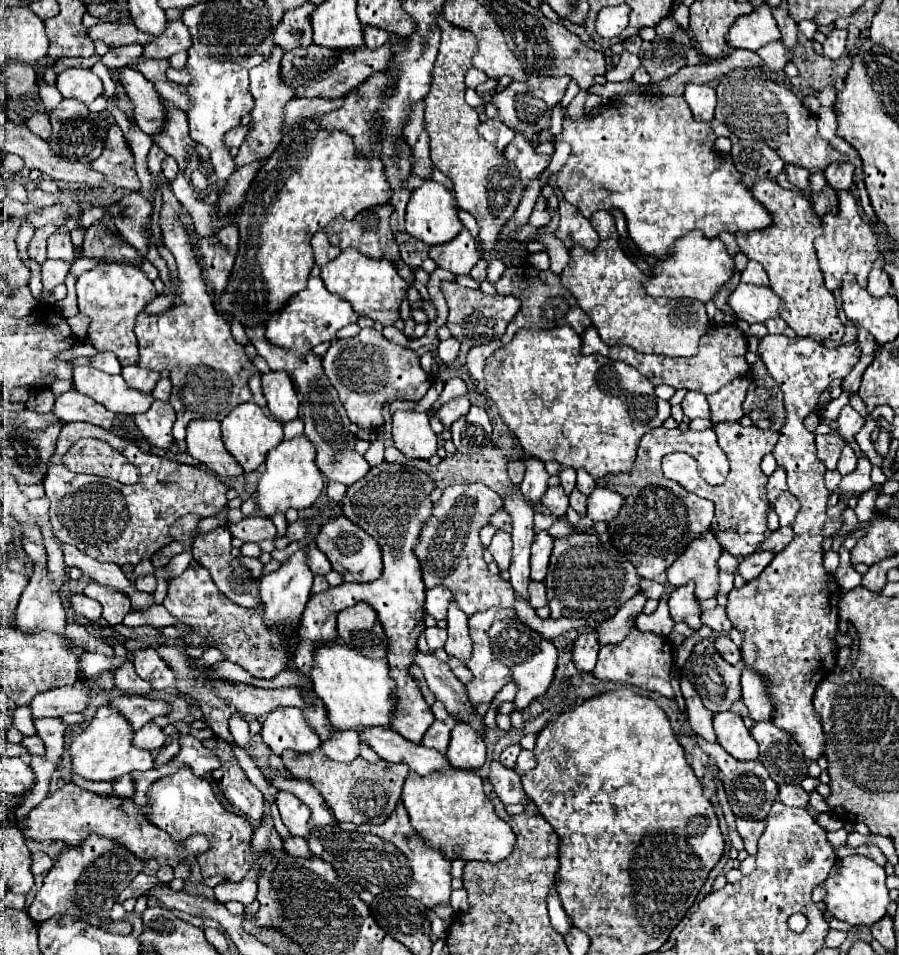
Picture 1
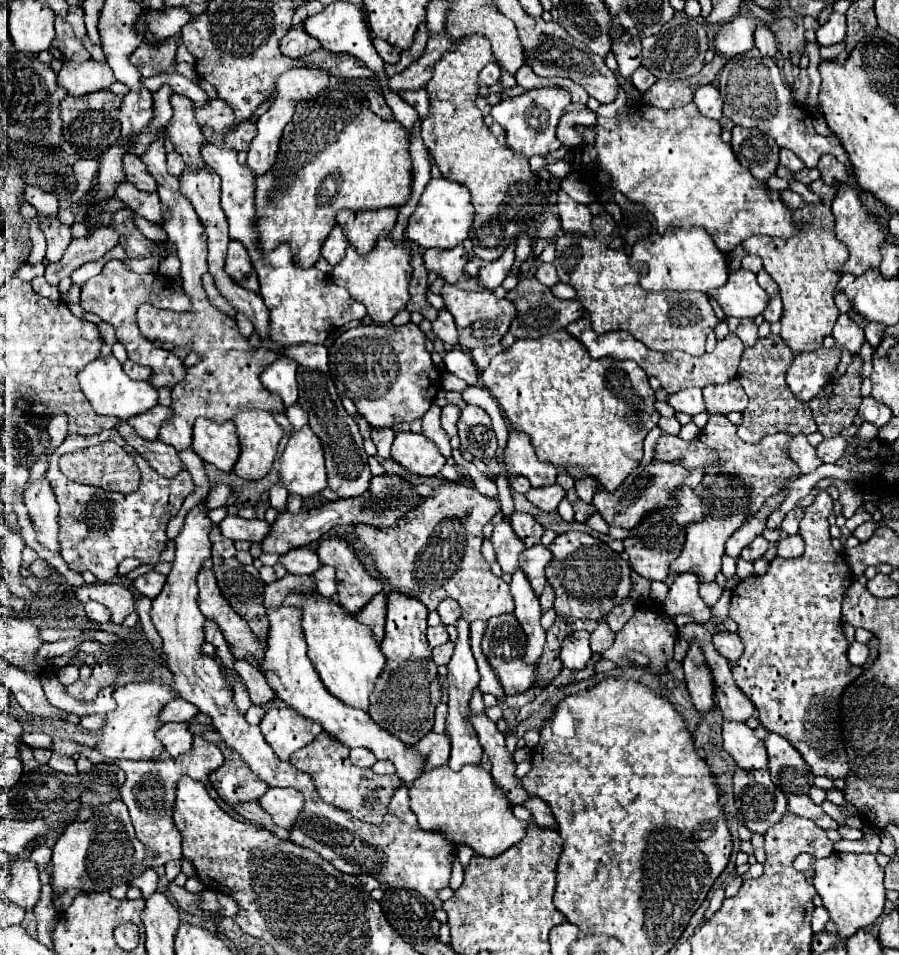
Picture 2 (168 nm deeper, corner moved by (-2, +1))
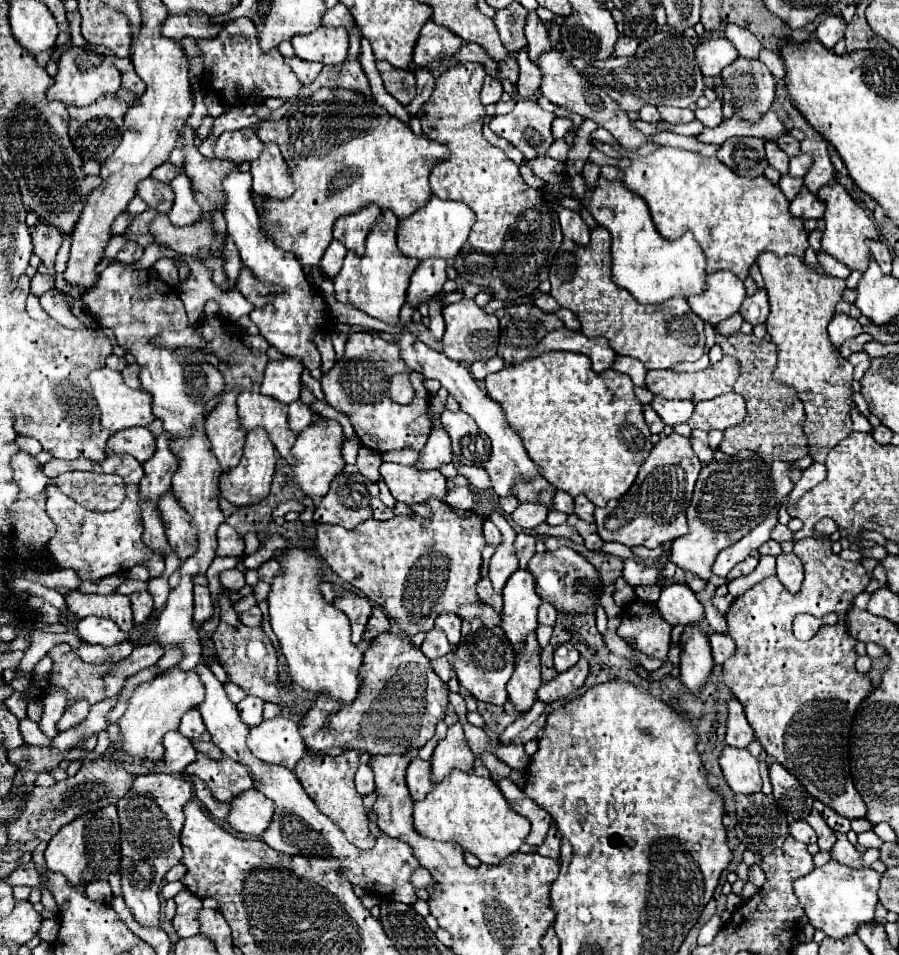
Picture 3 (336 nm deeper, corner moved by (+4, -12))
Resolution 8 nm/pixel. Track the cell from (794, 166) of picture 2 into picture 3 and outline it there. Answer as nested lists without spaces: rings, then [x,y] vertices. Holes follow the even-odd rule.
[[[771,140],[765,142],[765,152],[767,152],[769,164],[771,164],[773,168],[777,168],[781,174],[787,174],[787,168],[789,168],[789,156],[787,156],[783,150],[779,150],[779,146],[777,146],[775,142],[771,142]]]

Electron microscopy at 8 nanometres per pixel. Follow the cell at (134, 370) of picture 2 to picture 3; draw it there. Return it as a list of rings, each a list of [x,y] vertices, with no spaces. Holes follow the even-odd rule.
[[[129,364],[121,374],[123,374],[123,380],[125,380],[125,384],[129,388],[141,388],[141,382],[139,382],[139,366]]]

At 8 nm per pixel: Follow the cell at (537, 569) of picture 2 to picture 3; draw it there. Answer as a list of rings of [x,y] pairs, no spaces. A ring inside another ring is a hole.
[[[517,570],[503,588],[503,616],[501,628],[511,642],[515,656],[525,648],[525,638],[537,630],[537,610],[541,598],[535,592],[535,578],[531,572]]]

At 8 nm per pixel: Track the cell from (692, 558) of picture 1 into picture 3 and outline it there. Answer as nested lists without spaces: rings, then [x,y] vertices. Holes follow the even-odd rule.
[[[741,452],[739,456],[729,456],[705,464],[697,478],[693,500],[687,510],[691,532],[671,544],[671,560],[679,568],[707,580],[711,576],[711,566],[717,554],[759,526],[773,512],[775,504],[777,498],[771,464],[759,456]]]

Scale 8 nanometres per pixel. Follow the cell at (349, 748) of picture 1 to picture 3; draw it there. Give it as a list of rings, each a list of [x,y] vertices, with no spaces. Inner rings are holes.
[[[363,762],[363,764],[359,766],[359,770],[357,770],[357,774],[355,774],[355,786],[357,786],[357,792],[359,792],[361,796],[367,796],[367,794],[371,794],[371,792],[375,790],[373,770],[371,770],[369,764]]]

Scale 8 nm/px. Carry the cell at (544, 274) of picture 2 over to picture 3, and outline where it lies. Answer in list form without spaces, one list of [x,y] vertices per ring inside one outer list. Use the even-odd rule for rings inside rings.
[[[541,294],[541,296],[535,300],[535,306],[541,308],[543,312],[549,312],[549,314],[555,314],[555,312],[561,308],[551,294]]]

